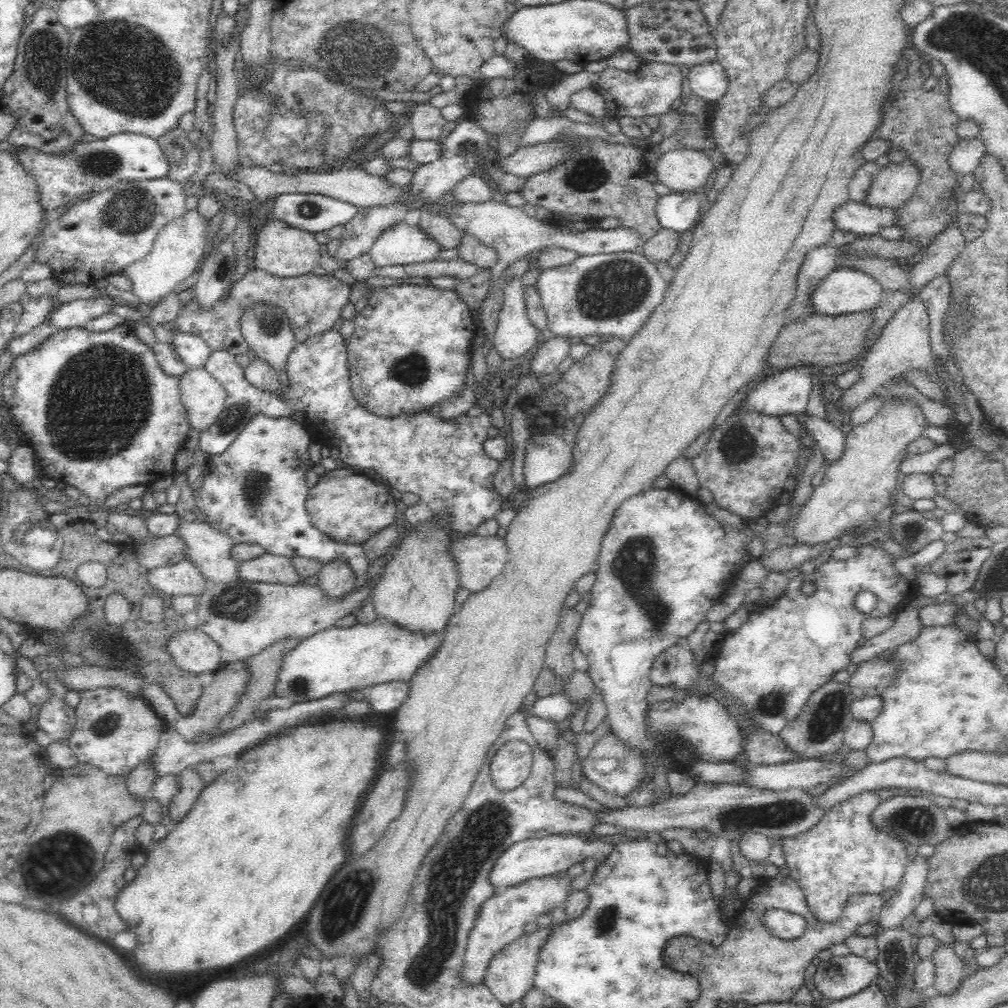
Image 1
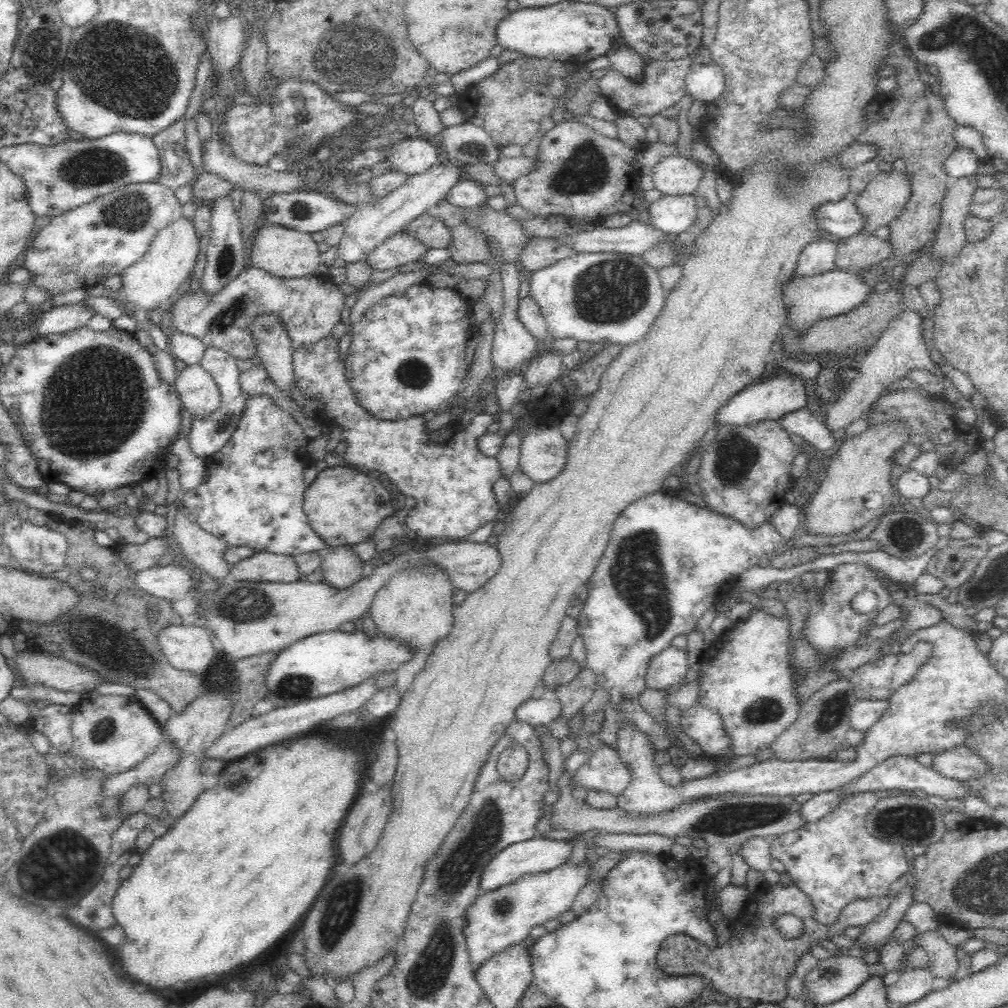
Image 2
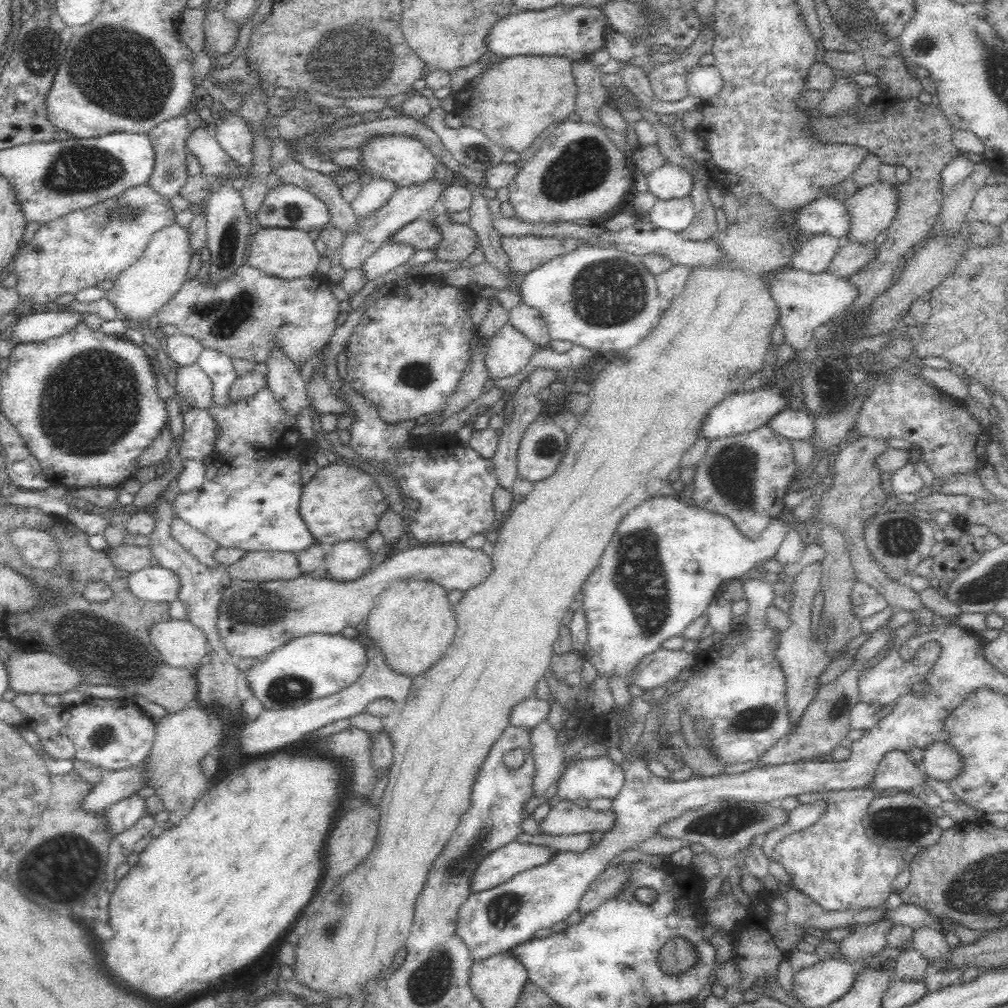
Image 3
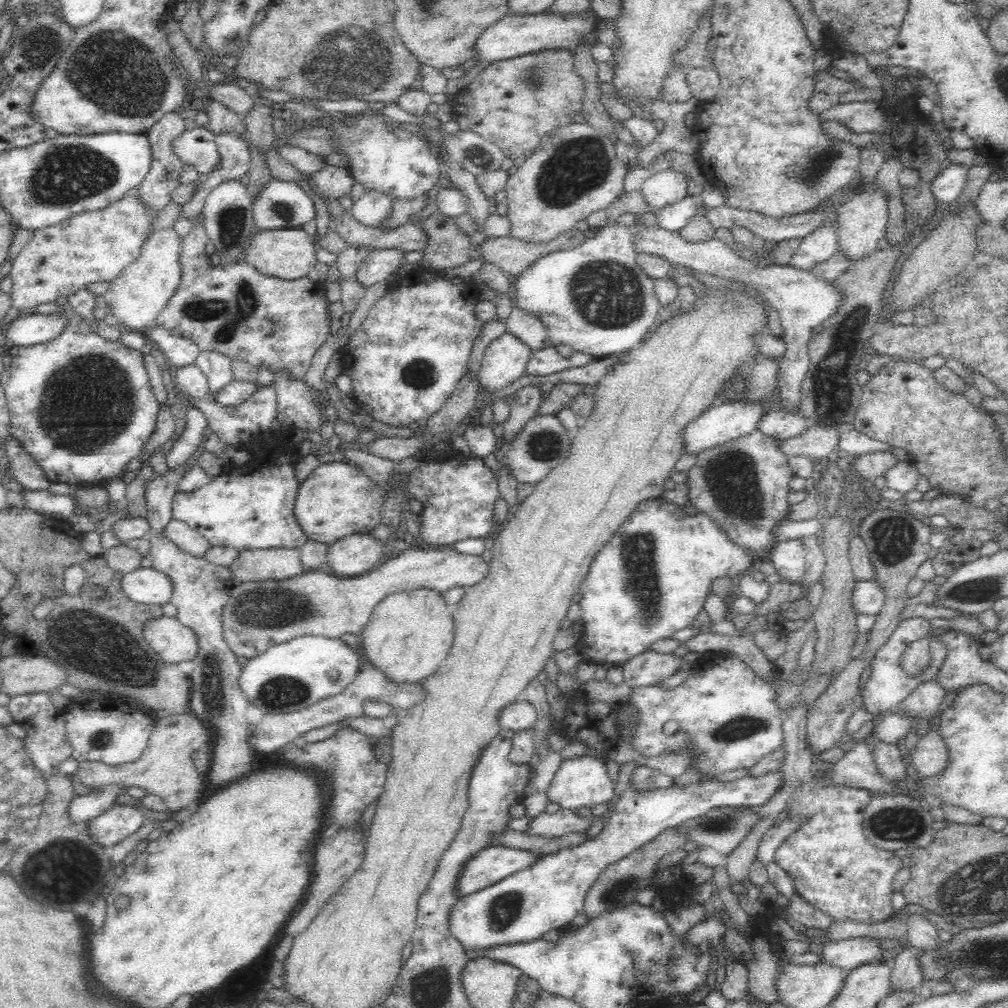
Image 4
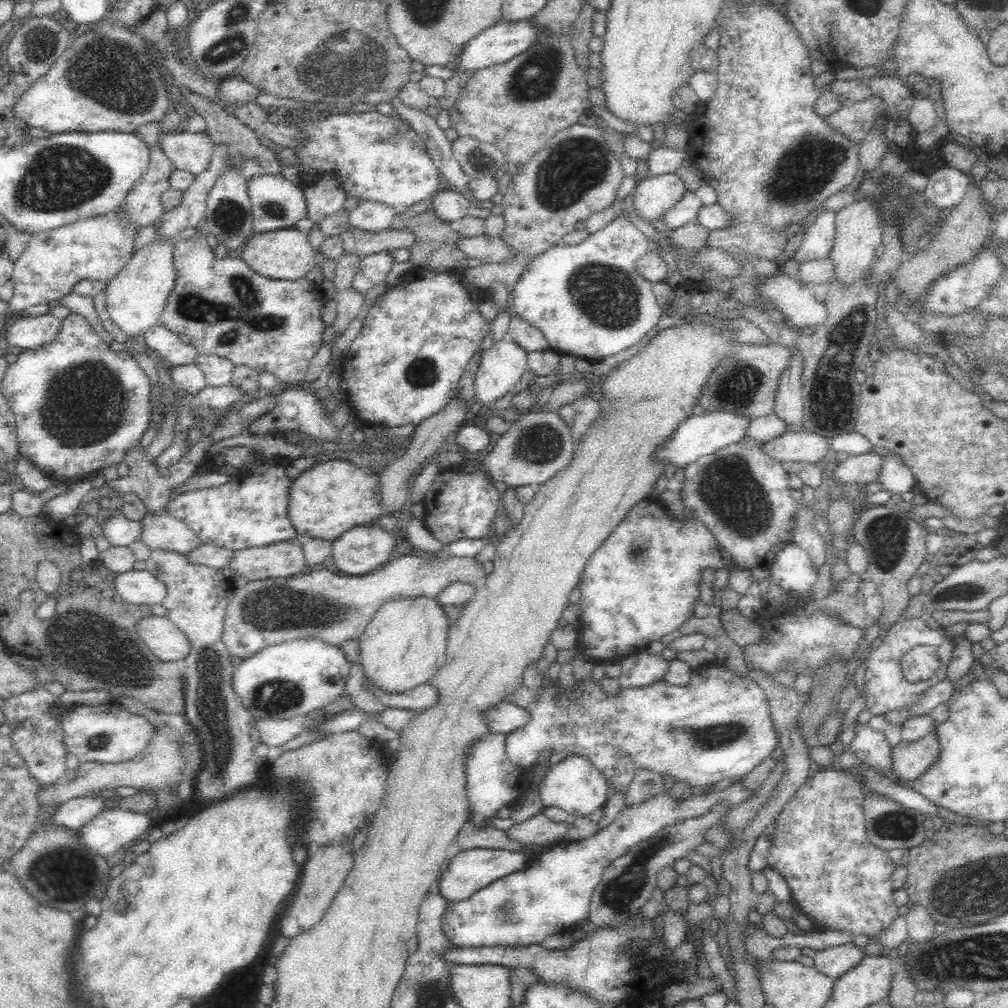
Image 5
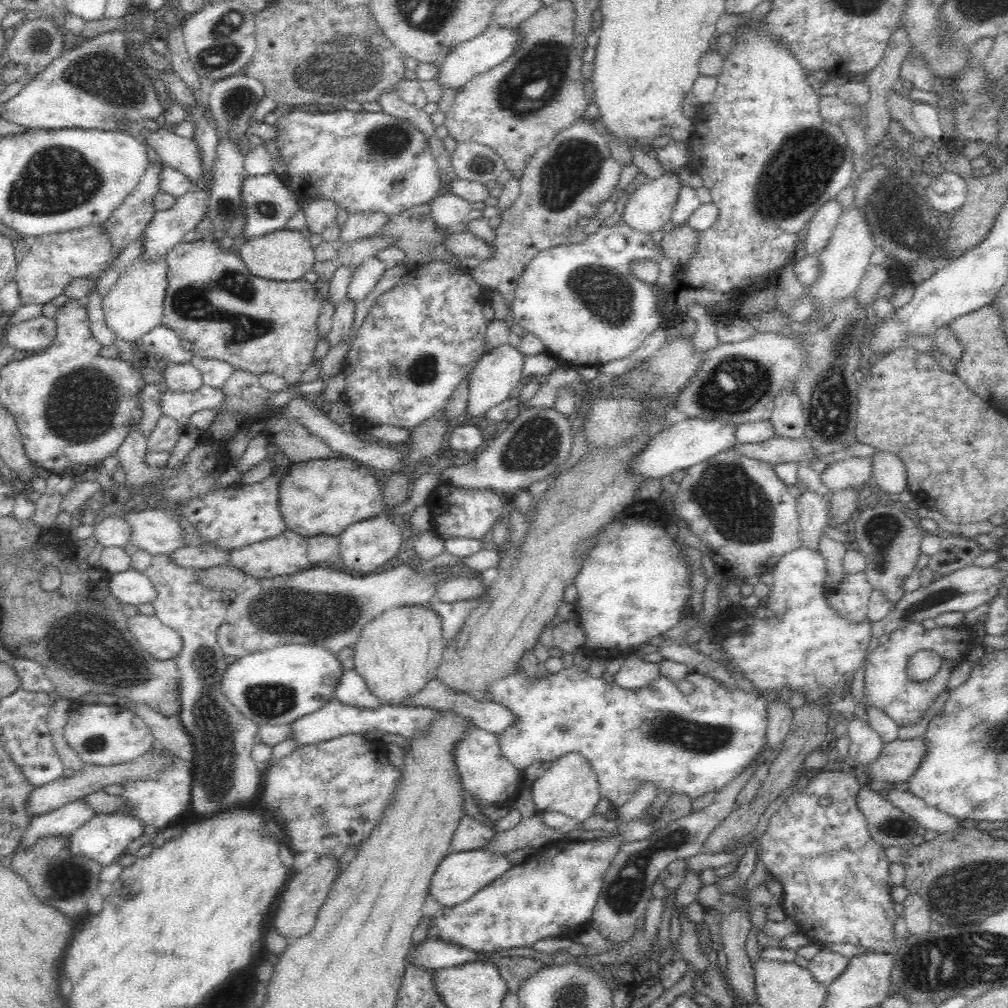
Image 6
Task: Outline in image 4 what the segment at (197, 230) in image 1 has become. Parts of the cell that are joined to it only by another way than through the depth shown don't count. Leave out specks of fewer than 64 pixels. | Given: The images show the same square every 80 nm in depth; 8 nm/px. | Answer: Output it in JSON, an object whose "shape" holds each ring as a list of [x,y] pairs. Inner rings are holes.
{"shape":[[[173,227],[162,228],[150,234],[144,241],[138,258],[109,282],[103,300],[107,302],[109,312],[119,320],[123,330],[145,333],[168,304],[181,281],[179,258],[182,239]]]}

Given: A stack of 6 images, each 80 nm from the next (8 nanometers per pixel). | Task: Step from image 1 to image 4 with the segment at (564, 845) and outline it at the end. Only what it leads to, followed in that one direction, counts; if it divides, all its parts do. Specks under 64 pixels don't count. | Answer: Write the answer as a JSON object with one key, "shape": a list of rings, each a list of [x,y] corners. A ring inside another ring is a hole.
{"shape":[[[487,846],[473,854],[473,857],[462,865],[457,876],[456,893],[460,898],[474,894],[474,892],[482,890],[482,887],[492,886],[496,882],[502,881],[502,878],[509,877],[519,870],[532,866],[541,856],[542,854],[534,854],[532,850],[520,850],[509,846]]]}

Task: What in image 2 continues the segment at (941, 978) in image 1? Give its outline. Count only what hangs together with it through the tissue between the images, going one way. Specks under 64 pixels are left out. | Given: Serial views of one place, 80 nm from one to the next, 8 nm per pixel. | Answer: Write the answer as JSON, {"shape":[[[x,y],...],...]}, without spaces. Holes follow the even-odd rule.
{"shape":[[[927,931],[924,934],[917,936],[919,947],[923,946],[924,951],[928,953],[929,968],[936,977],[952,980],[952,975],[959,969],[957,962],[956,948],[952,947],[948,941],[942,936],[939,936],[936,931]]]}

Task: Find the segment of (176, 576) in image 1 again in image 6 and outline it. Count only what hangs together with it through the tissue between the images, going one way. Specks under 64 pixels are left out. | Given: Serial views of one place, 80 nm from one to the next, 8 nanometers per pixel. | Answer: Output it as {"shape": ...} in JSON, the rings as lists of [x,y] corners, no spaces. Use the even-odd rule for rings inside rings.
{"shape":[[[132,568],[110,574],[107,587],[114,598],[136,606],[151,603],[157,595],[157,590],[148,576]]]}

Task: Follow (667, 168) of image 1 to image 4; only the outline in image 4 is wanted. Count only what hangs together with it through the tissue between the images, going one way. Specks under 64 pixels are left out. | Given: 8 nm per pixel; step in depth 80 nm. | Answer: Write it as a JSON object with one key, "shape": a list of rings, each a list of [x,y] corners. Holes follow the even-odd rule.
{"shape":[[[668,168],[647,177],[639,191],[654,214],[655,211],[686,198],[689,195],[687,186],[687,180],[682,173],[674,168]]]}

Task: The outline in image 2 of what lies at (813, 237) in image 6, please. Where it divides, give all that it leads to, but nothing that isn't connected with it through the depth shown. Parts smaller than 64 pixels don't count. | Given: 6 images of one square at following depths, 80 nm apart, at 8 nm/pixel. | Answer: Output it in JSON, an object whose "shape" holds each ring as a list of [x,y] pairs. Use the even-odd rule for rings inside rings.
{"shape":[[[820,239],[806,245],[798,257],[795,275],[797,277],[814,276],[835,268],[837,245]]]}

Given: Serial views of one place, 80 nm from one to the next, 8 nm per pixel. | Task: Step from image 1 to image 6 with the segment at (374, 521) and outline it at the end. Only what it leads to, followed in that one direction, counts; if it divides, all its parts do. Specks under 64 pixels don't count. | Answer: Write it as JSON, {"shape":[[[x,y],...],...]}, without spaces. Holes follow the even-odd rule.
{"shape":[[[323,458],[307,461],[291,462],[290,472],[282,476],[278,488],[279,511],[288,530],[300,534],[304,538],[325,534],[338,538],[339,534],[355,522],[372,518],[386,512],[384,499],[378,480],[370,474],[368,468],[347,458]]]}

